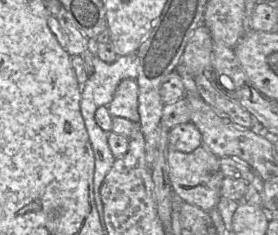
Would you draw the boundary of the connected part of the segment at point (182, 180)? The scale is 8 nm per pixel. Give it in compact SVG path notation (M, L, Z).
M200 146L190 153L183 153L169 147L167 164L172 190L181 202L194 205L208 213L216 209L221 199L221 183L225 178L220 171L219 157L206 146Z

